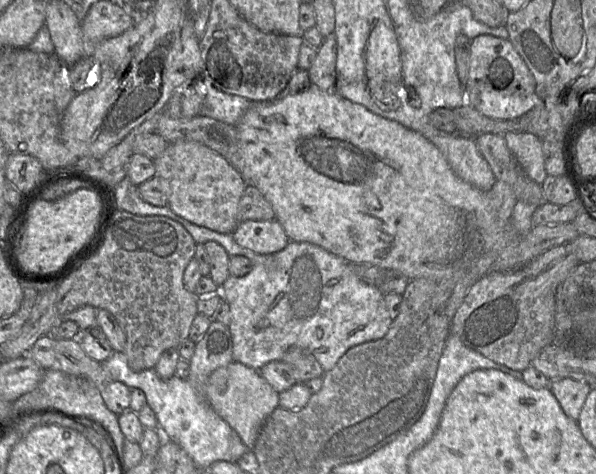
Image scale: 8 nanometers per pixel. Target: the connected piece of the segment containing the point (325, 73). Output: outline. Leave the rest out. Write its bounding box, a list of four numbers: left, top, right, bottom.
[308,33,337,91]

